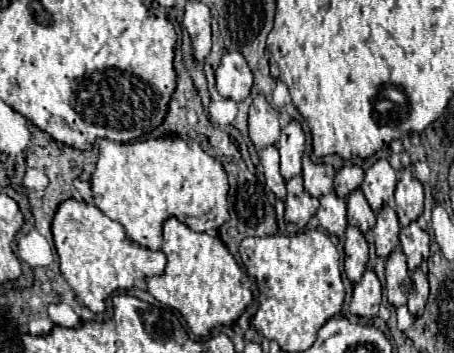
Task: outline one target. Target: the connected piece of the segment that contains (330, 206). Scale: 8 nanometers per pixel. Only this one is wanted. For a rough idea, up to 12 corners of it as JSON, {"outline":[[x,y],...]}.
{"outline":[[321,196],[319,224],[335,236],[347,228],[345,200]]}

